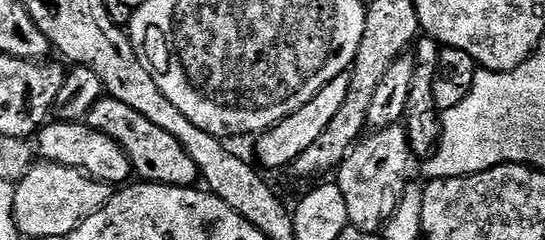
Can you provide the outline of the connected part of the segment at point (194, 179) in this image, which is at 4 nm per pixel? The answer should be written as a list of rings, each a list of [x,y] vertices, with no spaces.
[[[105,96],[90,111],[86,122],[98,132],[110,136],[110,140],[114,140],[124,149],[137,179],[157,182],[163,186],[191,187],[195,187],[201,181],[198,164],[190,160],[186,148],[182,148],[182,144],[178,144],[178,140],[174,140],[170,132],[158,128],[158,124],[150,124],[146,116],[134,112],[134,108]]]

